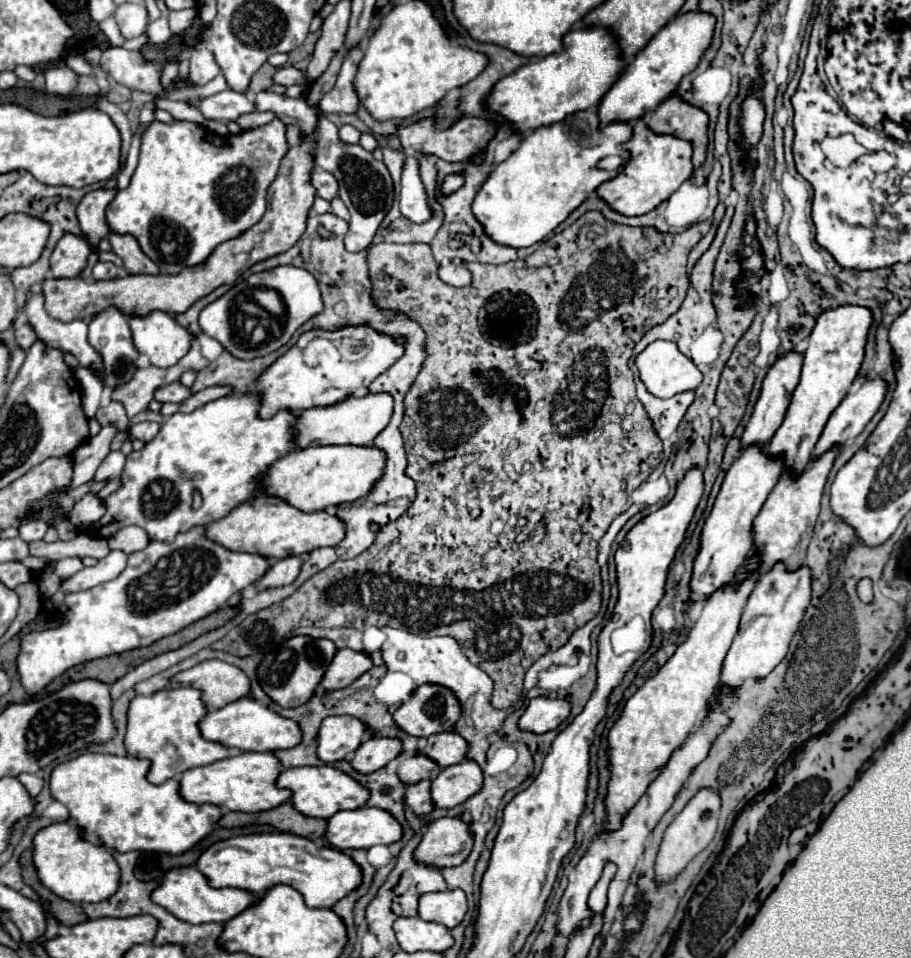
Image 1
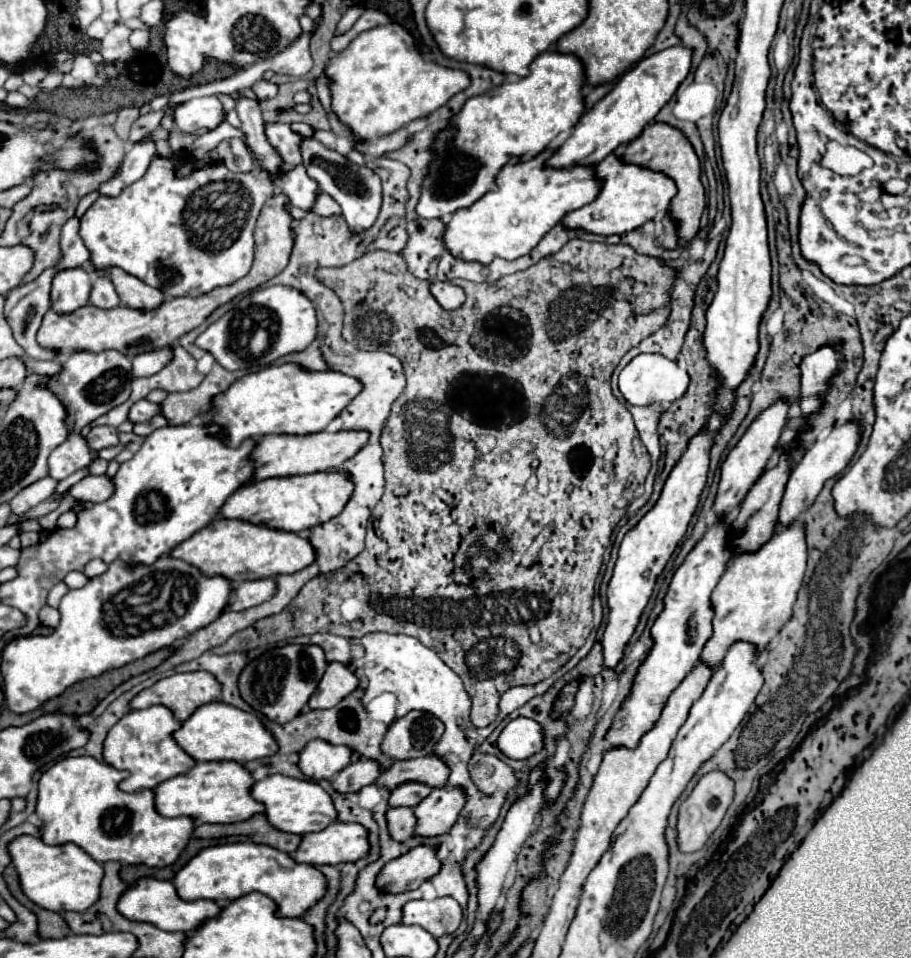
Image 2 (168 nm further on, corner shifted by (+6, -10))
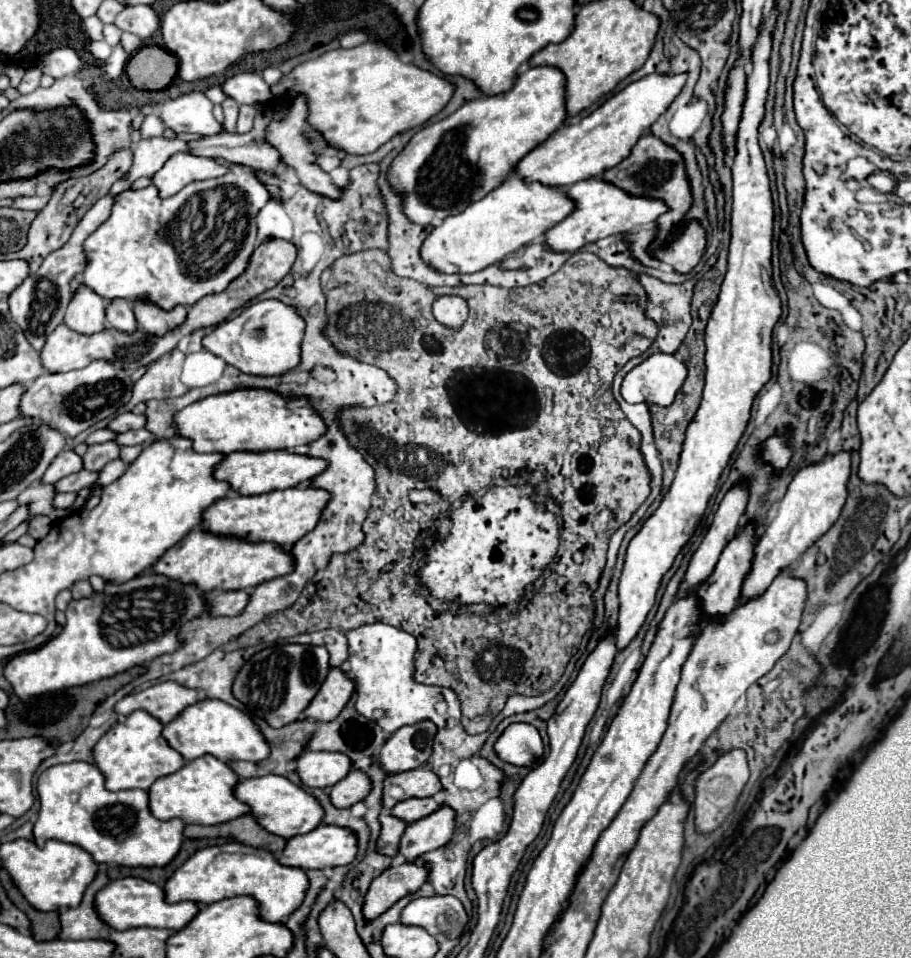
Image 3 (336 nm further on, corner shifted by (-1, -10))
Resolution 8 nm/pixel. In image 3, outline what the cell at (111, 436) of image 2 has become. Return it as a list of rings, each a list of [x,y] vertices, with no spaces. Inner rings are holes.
[[[105,442],[105,444],[95,444],[89,446],[85,456],[83,456],[83,468],[91,472],[99,472],[107,462],[119,458],[119,446],[117,442]]]

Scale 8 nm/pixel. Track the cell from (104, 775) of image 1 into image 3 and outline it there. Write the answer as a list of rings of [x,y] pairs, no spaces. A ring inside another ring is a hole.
[[[71,762],[47,768],[37,780],[37,794],[39,794],[39,820],[33,828],[33,842],[43,846],[45,840],[61,840],[67,844],[81,846],[85,852],[93,856],[97,864],[119,864],[119,866],[165,866],[169,864],[181,848],[183,842],[183,828],[185,824],[179,818],[171,818],[167,822],[157,820],[149,812],[149,800],[145,790],[119,790],[109,792],[105,790],[105,778],[95,764],[85,762]]]

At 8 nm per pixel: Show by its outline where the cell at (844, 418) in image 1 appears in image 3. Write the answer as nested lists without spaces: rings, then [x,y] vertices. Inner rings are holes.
[[[839,452],[835,456],[825,456],[819,464],[801,468],[793,476],[779,504],[777,516],[769,522],[765,534],[757,542],[751,570],[747,572],[741,586],[739,602],[749,602],[751,598],[759,598],[759,594],[763,594],[763,590],[767,590],[767,586],[771,586],[771,582],[783,570],[789,570],[803,556],[803,552],[811,548],[835,524],[835,518],[839,518],[843,504],[847,500],[849,466],[851,466],[849,454]]]

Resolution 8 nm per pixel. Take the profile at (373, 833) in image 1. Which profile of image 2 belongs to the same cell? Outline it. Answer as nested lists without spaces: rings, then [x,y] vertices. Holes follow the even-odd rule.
[[[332,822],[320,832],[304,834],[294,860],[312,866],[346,864],[366,858],[368,852],[370,840],[364,826],[356,822]]]

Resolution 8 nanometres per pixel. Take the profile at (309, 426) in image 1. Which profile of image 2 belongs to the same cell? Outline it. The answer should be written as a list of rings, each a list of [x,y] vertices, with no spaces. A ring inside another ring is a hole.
[[[338,430],[338,432],[316,432],[316,434],[270,434],[264,436],[262,442],[254,448],[254,480],[270,478],[270,476],[294,476],[294,474],[310,474],[318,470],[340,470],[342,464],[352,458],[364,444],[368,442],[368,430]]]

